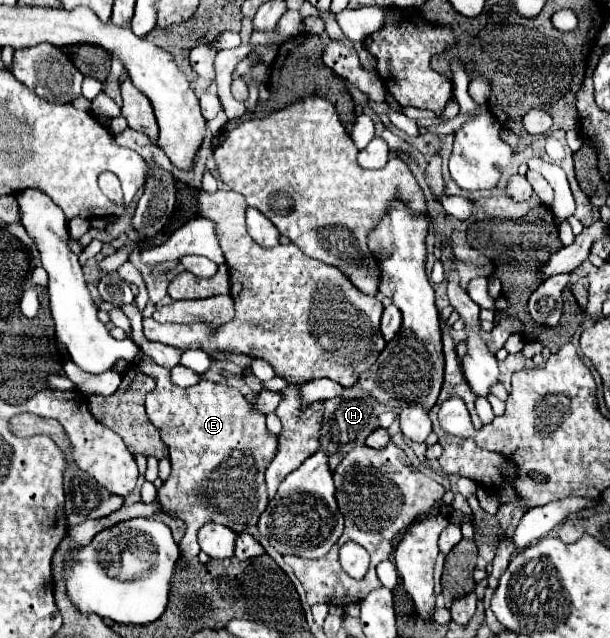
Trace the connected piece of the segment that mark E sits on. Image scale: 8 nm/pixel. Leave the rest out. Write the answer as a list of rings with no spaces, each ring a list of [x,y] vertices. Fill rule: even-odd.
[[[139,353],[133,361],[145,375],[151,375],[155,379],[155,389],[147,395],[145,409],[151,419],[151,423],[159,429],[161,441],[169,449],[169,461],[171,461],[171,475],[157,491],[157,503],[161,509],[175,519],[181,519],[187,525],[187,531],[179,543],[183,557],[197,557],[199,555],[199,543],[197,543],[197,531],[205,523],[221,523],[229,527],[235,533],[247,531],[251,525],[257,525],[259,515],[265,511],[269,499],[267,499],[267,487],[265,487],[265,469],[275,457],[277,451],[277,437],[271,437],[265,427],[265,417],[257,411],[253,411],[251,403],[229,385],[219,385],[211,381],[199,381],[197,385],[189,389],[179,389],[169,381],[169,369],[157,365],[151,357],[145,353]]]

